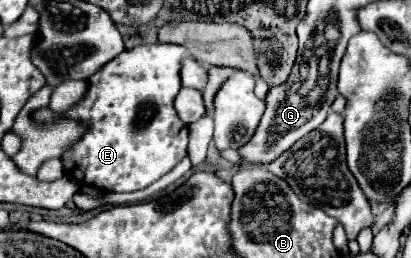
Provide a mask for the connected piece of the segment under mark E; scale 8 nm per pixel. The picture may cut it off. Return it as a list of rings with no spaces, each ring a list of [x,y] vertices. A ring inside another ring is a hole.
[[[160,41],[152,45],[126,49],[118,57],[114,57],[114,61],[108,61],[108,65],[94,73],[94,77],[90,77],[86,97],[78,101],[78,105],[74,105],[70,111],[56,113],[50,107],[46,107],[32,113],[32,119],[36,123],[72,119],[84,125],[84,135],[62,157],[66,175],[74,177],[80,185],[94,185],[100,191],[126,193],[152,185],[186,157],[188,127],[178,119],[174,111],[174,97],[180,91],[180,61],[184,55],[184,47]]]

